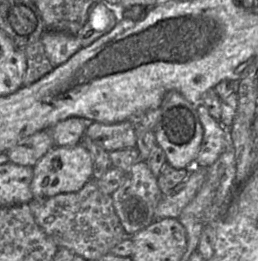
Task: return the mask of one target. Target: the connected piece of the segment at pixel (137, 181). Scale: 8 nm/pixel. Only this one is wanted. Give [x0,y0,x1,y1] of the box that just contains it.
[111,160,163,236]

